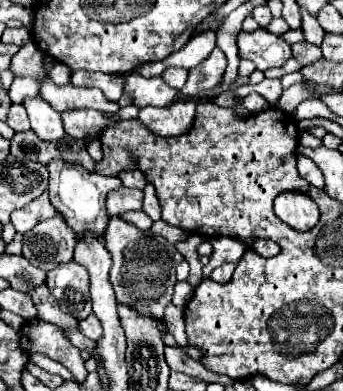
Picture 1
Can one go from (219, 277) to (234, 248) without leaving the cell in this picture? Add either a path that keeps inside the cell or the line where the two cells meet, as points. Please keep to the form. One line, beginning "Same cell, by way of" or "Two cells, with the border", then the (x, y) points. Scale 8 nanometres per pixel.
Two cells, with the border (208, 280), (209, 276), (218, 267), (220, 267), (220, 265), (225, 265), (226, 263), (231, 262), (237, 264)

